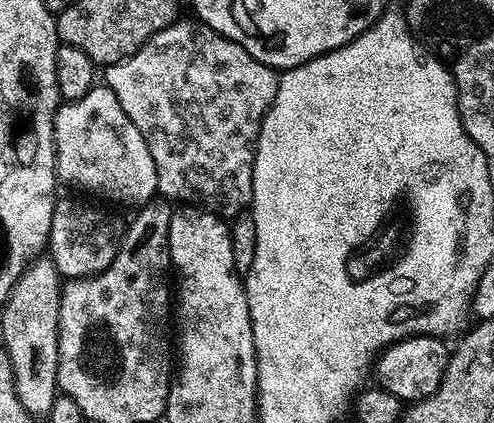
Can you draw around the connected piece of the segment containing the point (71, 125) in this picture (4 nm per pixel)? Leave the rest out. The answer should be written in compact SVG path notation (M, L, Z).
M95 86L83 98L62 103L55 118L55 142L57 179L62 185L78 184L85 192L132 206L146 204L158 195L151 150L109 88Z

